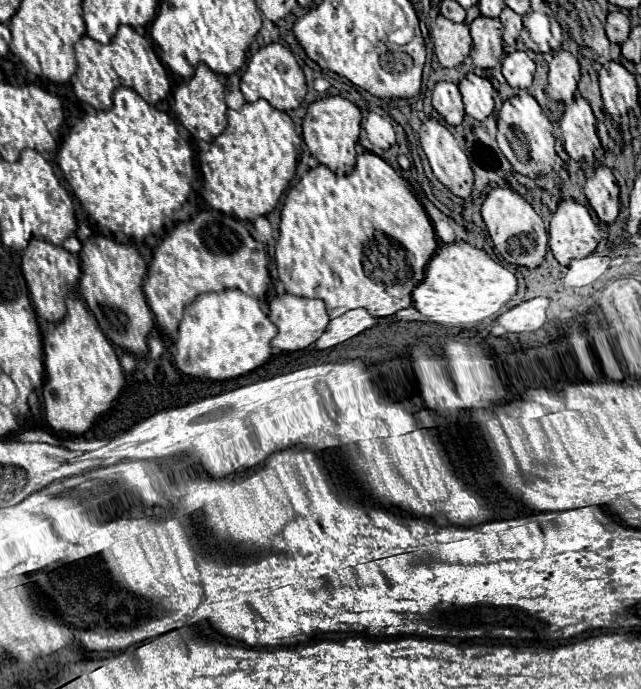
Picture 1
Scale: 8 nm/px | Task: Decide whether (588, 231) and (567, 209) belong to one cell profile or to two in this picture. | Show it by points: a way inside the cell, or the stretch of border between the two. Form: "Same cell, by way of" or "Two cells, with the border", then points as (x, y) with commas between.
Same cell, by way of (583, 217)

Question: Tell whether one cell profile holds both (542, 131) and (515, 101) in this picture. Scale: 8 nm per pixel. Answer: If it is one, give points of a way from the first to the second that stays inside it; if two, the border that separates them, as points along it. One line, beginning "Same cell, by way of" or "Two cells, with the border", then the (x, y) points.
Same cell, by way of (526, 116)

